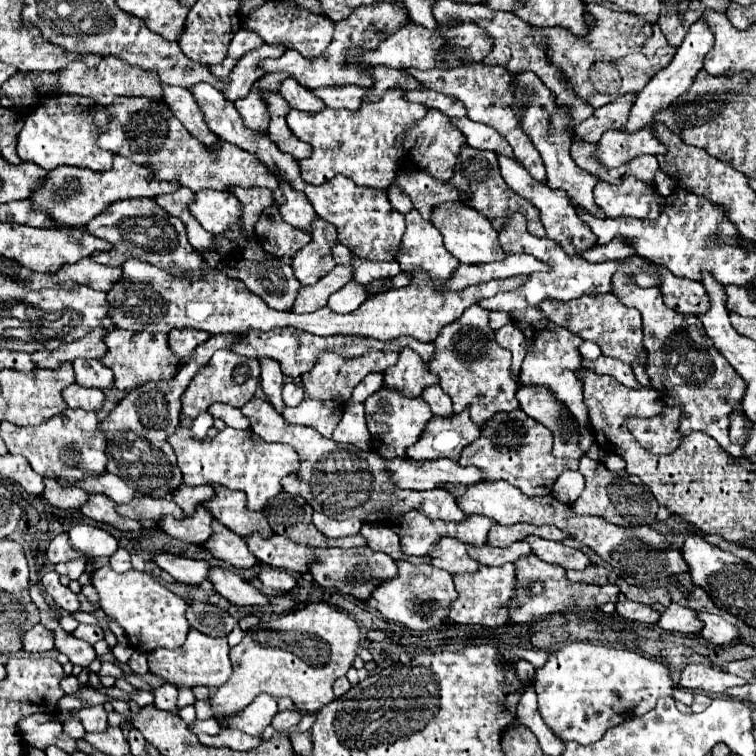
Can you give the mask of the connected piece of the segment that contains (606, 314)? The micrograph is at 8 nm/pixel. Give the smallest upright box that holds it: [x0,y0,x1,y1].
[541,293,642,365]

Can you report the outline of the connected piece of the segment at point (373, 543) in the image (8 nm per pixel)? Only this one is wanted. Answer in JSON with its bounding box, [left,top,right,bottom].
[360,523,430,563]

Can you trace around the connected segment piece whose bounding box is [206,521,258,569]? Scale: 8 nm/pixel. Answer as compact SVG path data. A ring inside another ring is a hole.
M220 521L212 523L212 539L208 539L206 549L216 557L222 559L234 567L242 567L242 569L252 569L258 559L252 555L252 551L248 549L248 545L244 543L244 539L240 535L236 535L234 531L230 531L228 527L224 527Z

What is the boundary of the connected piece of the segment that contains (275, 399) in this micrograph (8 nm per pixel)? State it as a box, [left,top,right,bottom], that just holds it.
[258,357,284,413]

